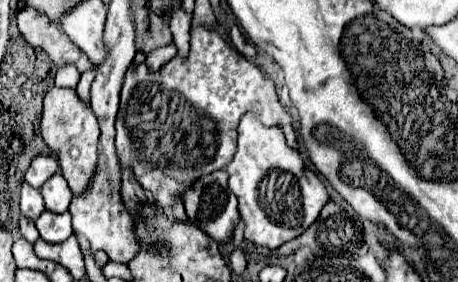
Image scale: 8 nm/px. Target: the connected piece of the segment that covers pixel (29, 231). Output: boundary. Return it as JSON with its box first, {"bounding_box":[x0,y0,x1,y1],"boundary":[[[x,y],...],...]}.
{"bounding_box":[19,217,39,243],"boundary":[[[21,217],[21,221],[19,221],[19,231],[21,231],[21,235],[23,235],[29,243],[35,243],[35,241],[39,239],[39,233],[37,233],[35,223],[33,223],[31,219],[27,219],[27,217]]]}

